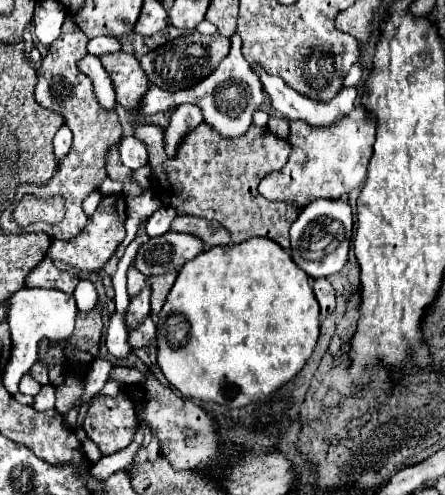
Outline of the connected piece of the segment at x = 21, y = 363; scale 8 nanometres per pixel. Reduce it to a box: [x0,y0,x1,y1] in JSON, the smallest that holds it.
[2,289,78,395]

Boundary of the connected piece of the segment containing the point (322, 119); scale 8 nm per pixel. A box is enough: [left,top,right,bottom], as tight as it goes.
[252,65,358,125]

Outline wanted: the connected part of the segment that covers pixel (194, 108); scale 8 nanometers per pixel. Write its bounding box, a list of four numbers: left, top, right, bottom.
[166,105,202,157]

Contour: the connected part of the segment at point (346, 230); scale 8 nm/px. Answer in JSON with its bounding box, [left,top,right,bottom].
[290,199,352,279]

